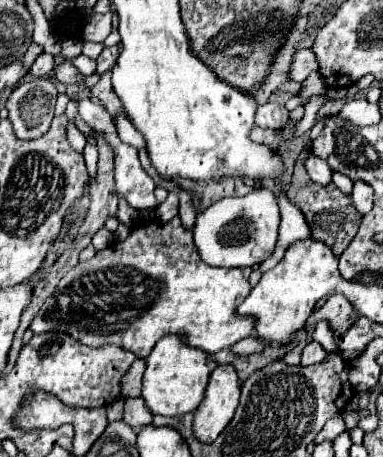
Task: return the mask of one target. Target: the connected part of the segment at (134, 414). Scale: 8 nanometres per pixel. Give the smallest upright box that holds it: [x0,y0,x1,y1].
[123,398,153,430]

